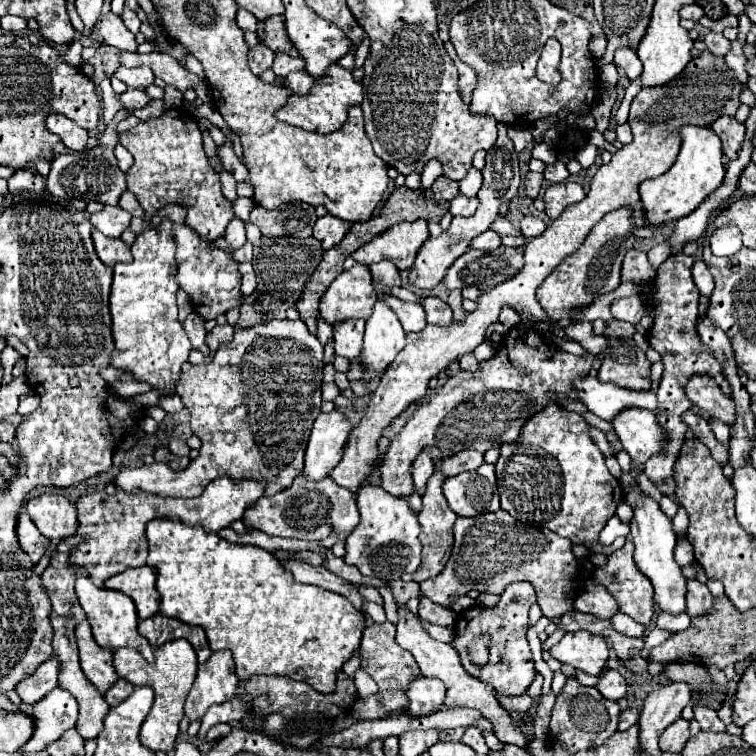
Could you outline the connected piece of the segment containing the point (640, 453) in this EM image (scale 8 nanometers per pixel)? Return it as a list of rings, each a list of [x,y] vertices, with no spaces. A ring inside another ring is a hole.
[[[629,408],[629,412],[621,412],[621,416],[613,420],[613,426],[637,468],[643,468],[651,456],[661,454],[669,442],[667,430],[657,422],[653,412]]]

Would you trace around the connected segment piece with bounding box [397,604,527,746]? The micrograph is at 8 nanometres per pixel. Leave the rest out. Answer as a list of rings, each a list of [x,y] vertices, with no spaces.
[[[397,604],[397,614],[399,614],[399,622],[397,622],[397,644],[401,648],[405,648],[407,652],[413,654],[419,670],[423,676],[429,678],[439,678],[445,688],[447,688],[447,696],[445,696],[445,706],[467,706],[467,708],[475,708],[479,712],[483,712],[483,716],[487,720],[493,722],[493,730],[497,734],[497,738],[501,738],[501,742],[505,744],[517,744],[517,746],[527,746],[527,738],[523,736],[523,732],[513,726],[513,720],[509,718],[509,714],[499,706],[493,688],[489,688],[489,684],[481,684],[481,680],[473,678],[463,664],[459,662],[459,654],[455,650],[453,644],[443,644],[433,640],[427,630],[423,628],[421,620],[417,614],[413,614],[407,604]]]

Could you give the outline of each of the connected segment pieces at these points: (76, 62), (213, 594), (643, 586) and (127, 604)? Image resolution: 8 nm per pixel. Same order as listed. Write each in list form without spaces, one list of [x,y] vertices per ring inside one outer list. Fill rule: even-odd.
[[[73,40],[71,44],[69,44],[69,48],[67,50],[59,50],[59,56],[65,60],[65,62],[69,62],[71,66],[81,66],[81,42],[79,40]]]
[[[175,518],[151,520],[147,524],[147,542],[147,566],[157,570],[157,592],[161,594],[159,612],[185,624],[201,626],[213,652],[231,650],[239,680],[249,680],[251,676],[287,676],[307,682],[317,692],[333,692],[341,666],[359,650],[365,630],[365,614],[347,598],[317,586],[297,584],[293,576],[281,568],[279,560],[263,548],[233,544]]]
[[[627,540],[623,548],[615,550],[611,556],[609,556],[609,562],[601,568],[595,570],[593,578],[597,582],[601,582],[611,594],[613,598],[619,602],[621,606],[621,612],[625,612],[627,616],[631,616],[635,622],[639,624],[647,624],[653,616],[653,606],[655,606],[655,600],[653,600],[653,586],[649,582],[649,578],[645,578],[645,574],[641,574],[633,562],[633,542]]]
[[[77,574],[77,584],[75,584],[75,592],[77,598],[89,618],[89,624],[93,628],[93,638],[101,648],[109,648],[109,650],[117,650],[123,646],[135,648],[147,662],[155,662],[153,658],[153,648],[149,646],[149,642],[137,632],[137,624],[139,624],[139,616],[133,608],[133,600],[129,600],[129,596],[121,596],[121,592],[117,590],[109,590],[109,588],[97,588],[95,584],[91,584],[89,576]]]

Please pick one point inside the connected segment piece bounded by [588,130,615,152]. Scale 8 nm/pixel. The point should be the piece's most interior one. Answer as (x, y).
(596, 138)

